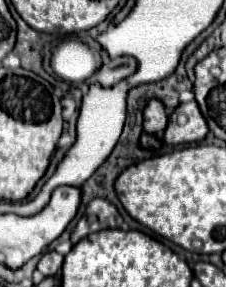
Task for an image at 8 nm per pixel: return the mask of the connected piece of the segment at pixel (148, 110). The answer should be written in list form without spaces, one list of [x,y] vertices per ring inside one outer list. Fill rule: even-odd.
[[[151,99],[143,111],[145,115],[145,123],[143,123],[143,129],[147,133],[157,133],[157,135],[163,135],[165,127],[167,127],[167,113],[165,113],[165,105],[159,101],[159,99]]]

